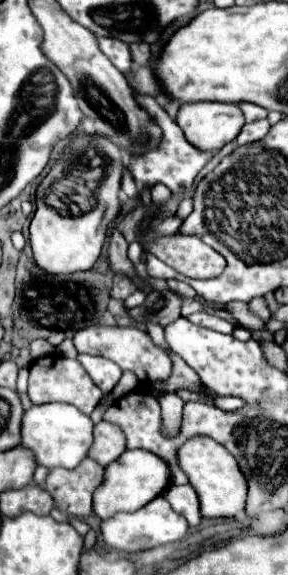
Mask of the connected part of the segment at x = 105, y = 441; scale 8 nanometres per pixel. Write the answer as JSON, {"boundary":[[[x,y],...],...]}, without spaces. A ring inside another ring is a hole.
{"boundary":[[[101,420],[99,424],[95,424],[93,436],[95,436],[95,442],[89,450],[89,456],[97,460],[101,466],[115,462],[127,450],[123,430],[111,422]]]}

